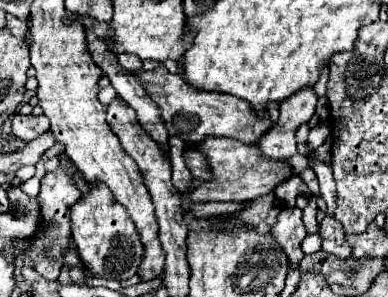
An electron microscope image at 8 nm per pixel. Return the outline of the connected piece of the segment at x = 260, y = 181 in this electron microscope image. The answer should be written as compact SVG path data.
M207 138L197 146L213 168L213 180L205 182L199 188L189 190L191 202L211 202L211 200L231 200L231 202L247 202L259 196L273 192L279 184L293 176L293 168L287 160L265 158L257 146L243 144L233 138Z

